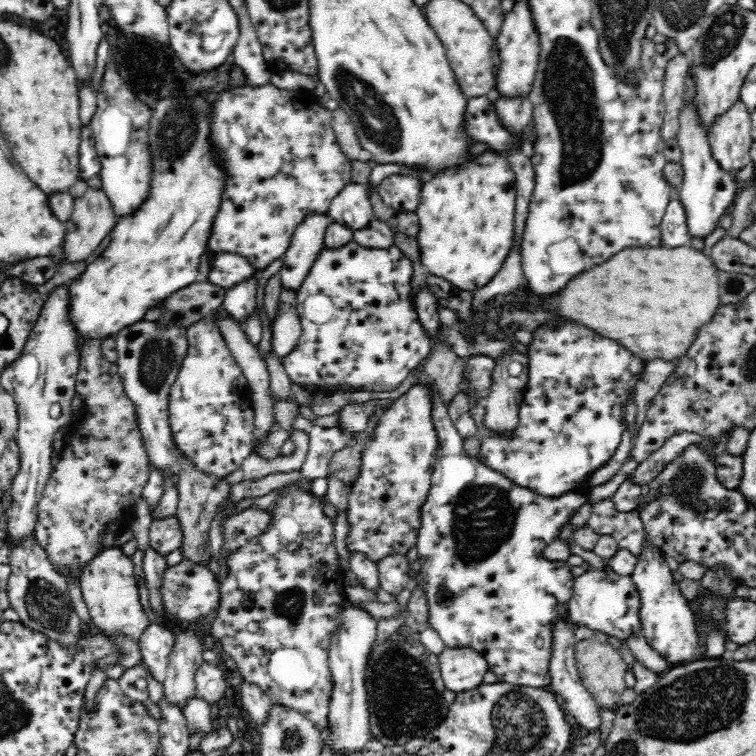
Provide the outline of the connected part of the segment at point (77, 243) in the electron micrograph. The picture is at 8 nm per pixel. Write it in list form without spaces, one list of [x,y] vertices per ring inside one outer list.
[[[88,188],[86,195],[82,199],[76,200],[70,220],[64,222],[66,223],[66,238],[62,248],[62,262],[72,264],[90,261],[93,258],[94,251],[100,246],[102,238],[109,234],[117,220],[118,218],[112,214],[112,205],[106,199],[104,190],[96,191],[96,189]]]

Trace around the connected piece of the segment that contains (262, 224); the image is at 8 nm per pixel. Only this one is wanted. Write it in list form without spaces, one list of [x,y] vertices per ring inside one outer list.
[[[272,84],[264,87],[250,88],[247,85],[241,88],[232,88],[226,92],[216,94],[210,104],[210,114],[208,114],[208,142],[210,142],[211,156],[219,162],[221,174],[223,174],[224,192],[220,197],[220,208],[216,210],[210,234],[207,238],[207,248],[217,254],[239,254],[247,258],[258,270],[270,266],[277,258],[282,258],[287,248],[290,246],[294,230],[310,214],[325,214],[328,212],[330,204],[338,197],[338,194],[344,190],[344,187],[350,184],[350,160],[348,160],[336,143],[336,134],[332,125],[333,114],[327,110],[320,101],[317,100],[315,92],[298,92],[278,89]]]

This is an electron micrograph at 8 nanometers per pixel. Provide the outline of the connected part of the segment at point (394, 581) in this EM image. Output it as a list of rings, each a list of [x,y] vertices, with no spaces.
[[[393,555],[392,557],[384,558],[384,561],[380,561],[377,566],[382,590],[393,596],[394,599],[400,592],[411,587],[408,578],[410,566],[406,557]]]

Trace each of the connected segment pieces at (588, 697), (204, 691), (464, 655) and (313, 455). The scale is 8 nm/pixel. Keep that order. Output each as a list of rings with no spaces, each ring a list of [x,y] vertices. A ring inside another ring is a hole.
[[[569,620],[566,623],[560,623],[556,628],[554,628],[554,638],[552,638],[552,643],[554,643],[554,648],[552,648],[552,658],[550,658],[550,673],[552,678],[551,684],[548,690],[555,694],[561,702],[561,706],[567,714],[575,718],[576,724],[580,725],[585,733],[596,733],[600,734],[602,730],[602,707],[597,706],[592,695],[586,690],[582,682],[580,681],[580,676],[578,676],[578,671],[576,671],[576,661],[575,661],[575,642],[574,631],[577,625]]]
[[[202,661],[198,665],[194,679],[197,695],[210,702],[213,707],[230,683],[224,668],[208,661]]]
[[[470,646],[445,648],[440,654],[437,654],[437,657],[443,682],[449,690],[457,693],[481,686],[484,675],[489,671],[489,664],[485,655]]]
[[[300,414],[294,419],[294,427],[308,432],[309,451],[298,470],[297,479],[287,488],[293,486],[306,494],[313,494],[313,485],[318,480],[324,480],[329,472],[330,458],[335,452],[351,445],[352,435],[348,435],[342,427],[320,427]]]

